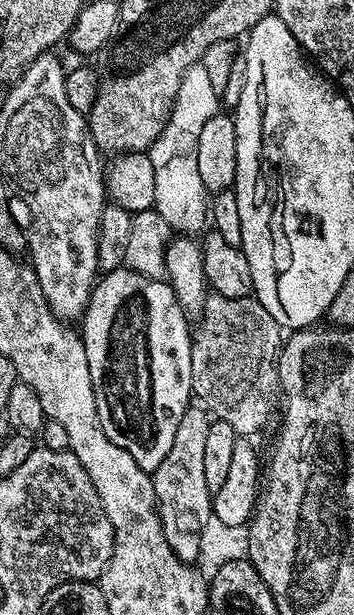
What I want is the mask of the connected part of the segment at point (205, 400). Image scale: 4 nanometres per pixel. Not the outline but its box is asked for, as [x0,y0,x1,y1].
[191,293,284,437]

